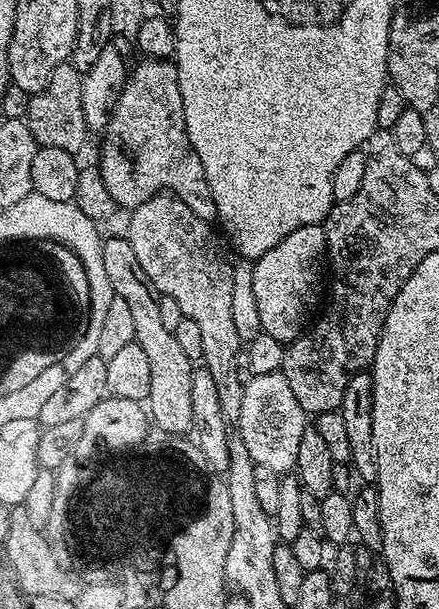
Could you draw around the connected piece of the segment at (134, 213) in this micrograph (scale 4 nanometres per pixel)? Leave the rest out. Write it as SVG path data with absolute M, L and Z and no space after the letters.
M169 194L148 198L148 202L133 208L129 216L130 225L124 229L124 235L140 266L144 266L144 274L148 274L155 292L176 298L182 314L200 326L204 366L216 382L227 421L237 421L246 389L244 376L238 373L238 364L240 368L244 356L244 341L236 334L236 322L232 318L234 264L226 261L218 245L219 233L214 233L207 221L196 218L180 198Z

